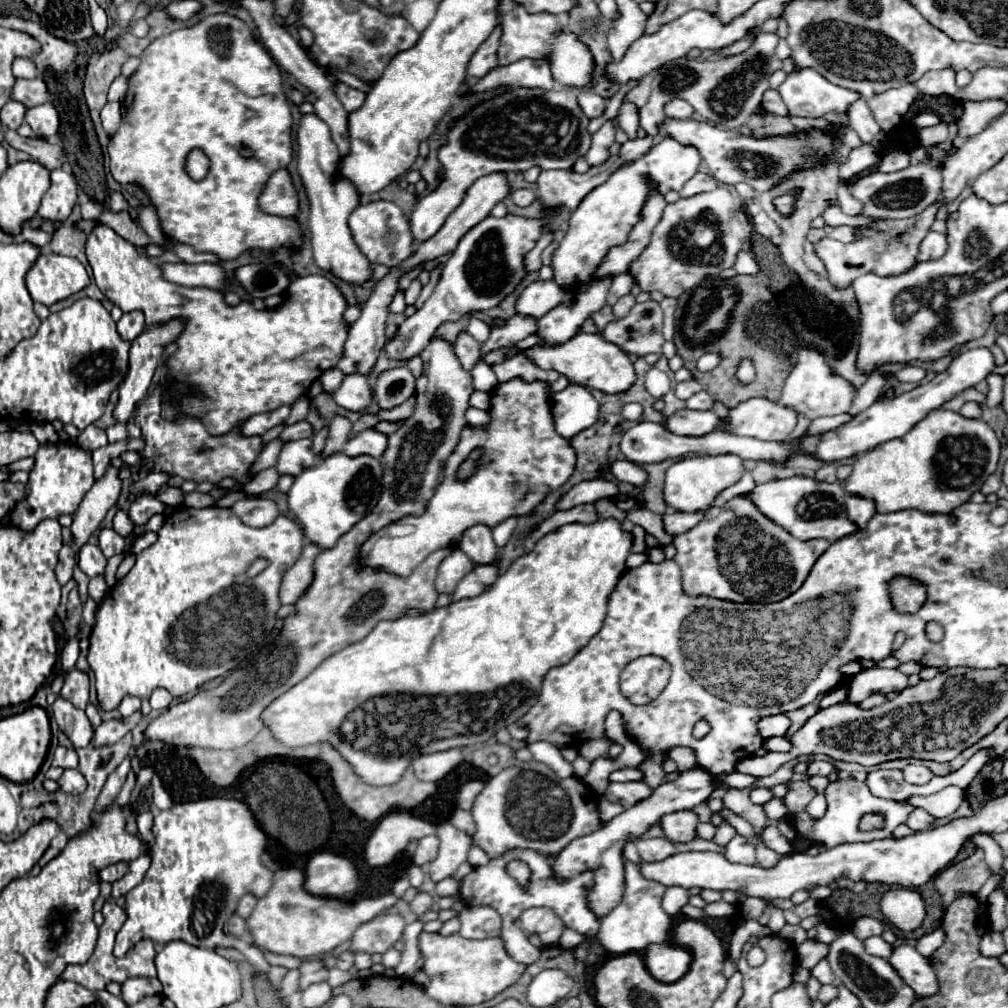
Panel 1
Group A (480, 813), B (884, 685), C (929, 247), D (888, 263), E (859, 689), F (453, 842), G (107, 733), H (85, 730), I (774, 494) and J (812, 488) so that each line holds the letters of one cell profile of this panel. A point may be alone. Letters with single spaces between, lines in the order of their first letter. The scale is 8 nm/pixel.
A
B E
C
D
F
G
H
I J

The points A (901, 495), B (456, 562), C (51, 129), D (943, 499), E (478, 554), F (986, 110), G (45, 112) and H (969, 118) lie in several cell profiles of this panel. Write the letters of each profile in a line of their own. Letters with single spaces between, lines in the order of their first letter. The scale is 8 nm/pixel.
A D
B
C G
E
F H

